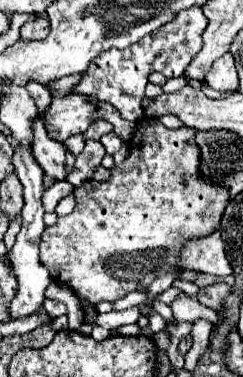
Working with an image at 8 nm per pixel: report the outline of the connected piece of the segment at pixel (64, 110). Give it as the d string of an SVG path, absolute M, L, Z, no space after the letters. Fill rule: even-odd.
M78 93L66 95L62 99L54 97L46 113L44 125L50 137L54 137L56 141L64 141L70 135L84 133L90 123L98 119L110 121L114 125L114 133L126 141L130 141L130 137L134 135L136 125L130 125L130 121L126 121L112 105L94 103L90 101L90 97L82 97Z

